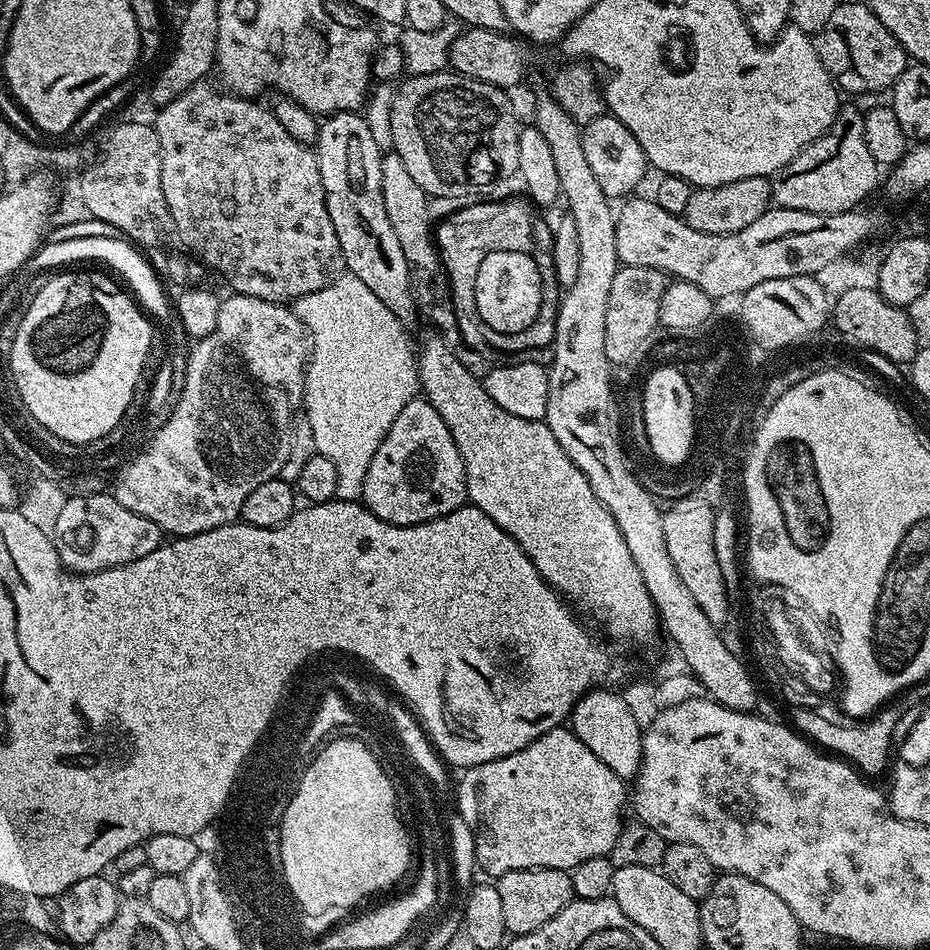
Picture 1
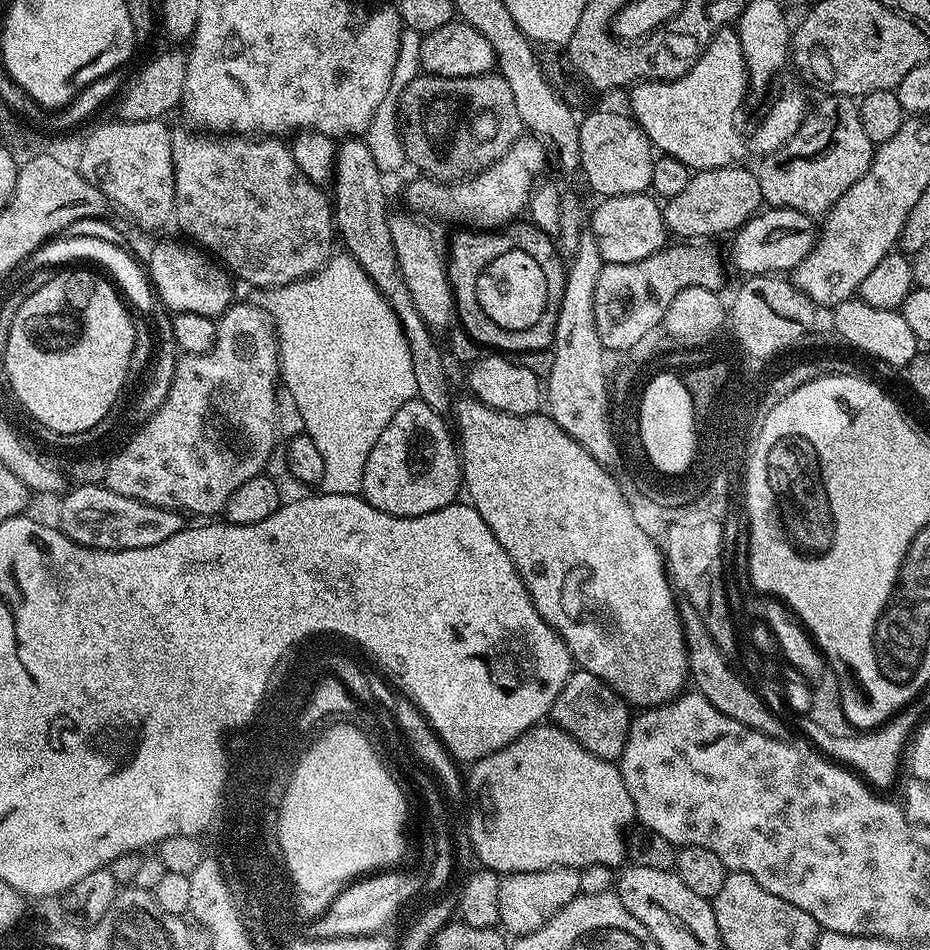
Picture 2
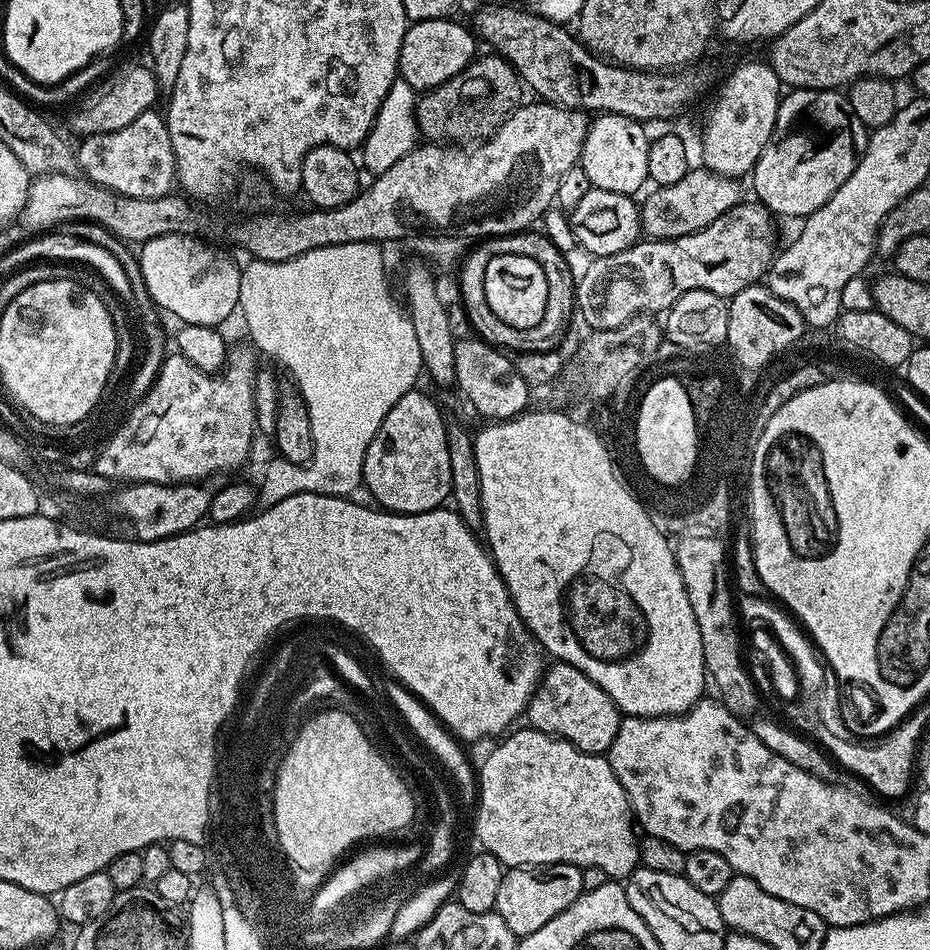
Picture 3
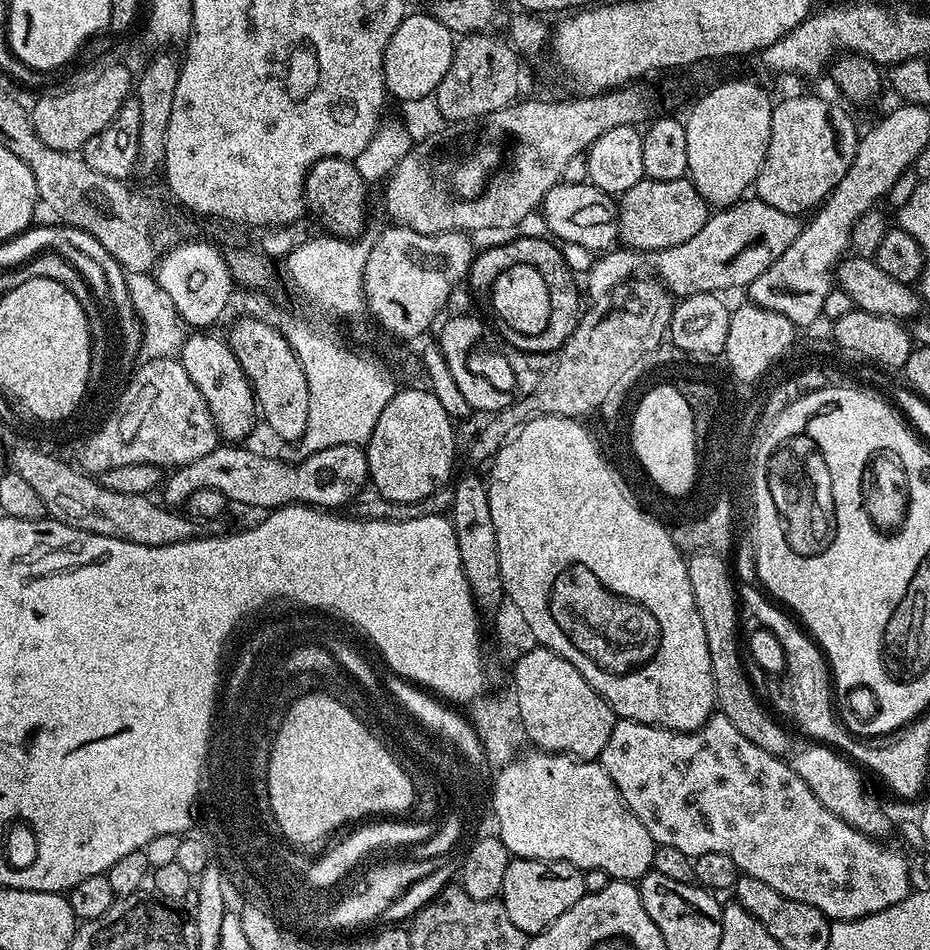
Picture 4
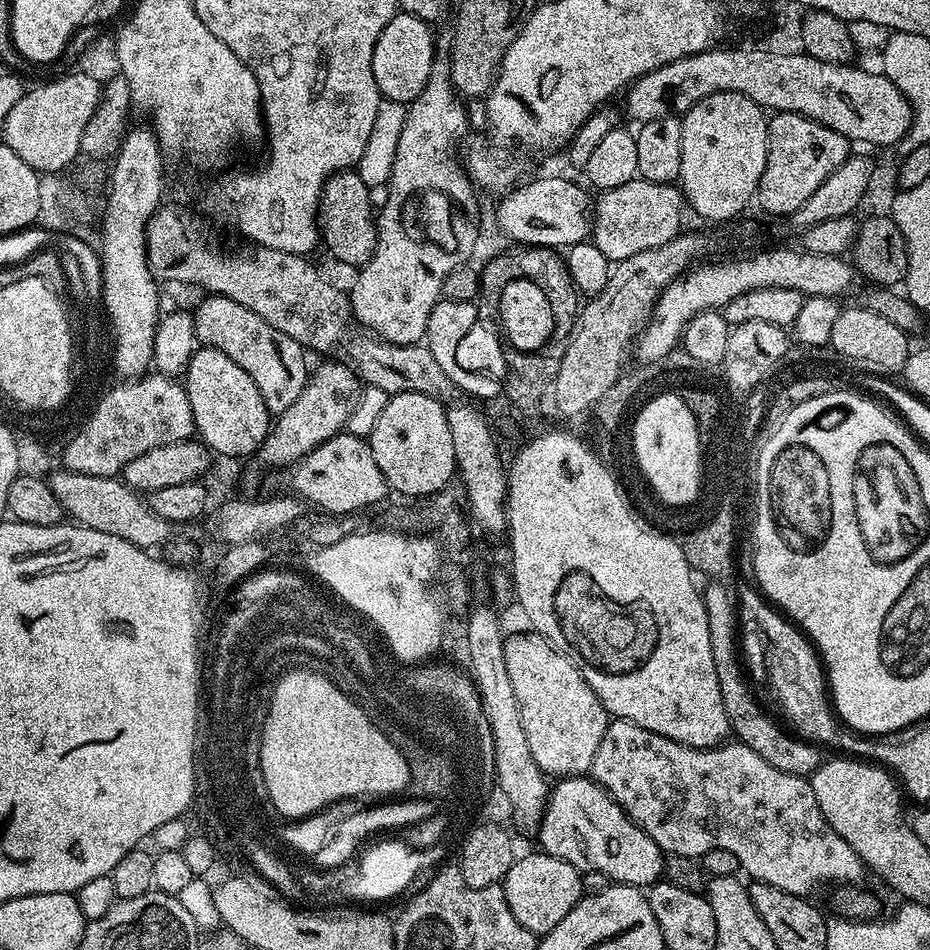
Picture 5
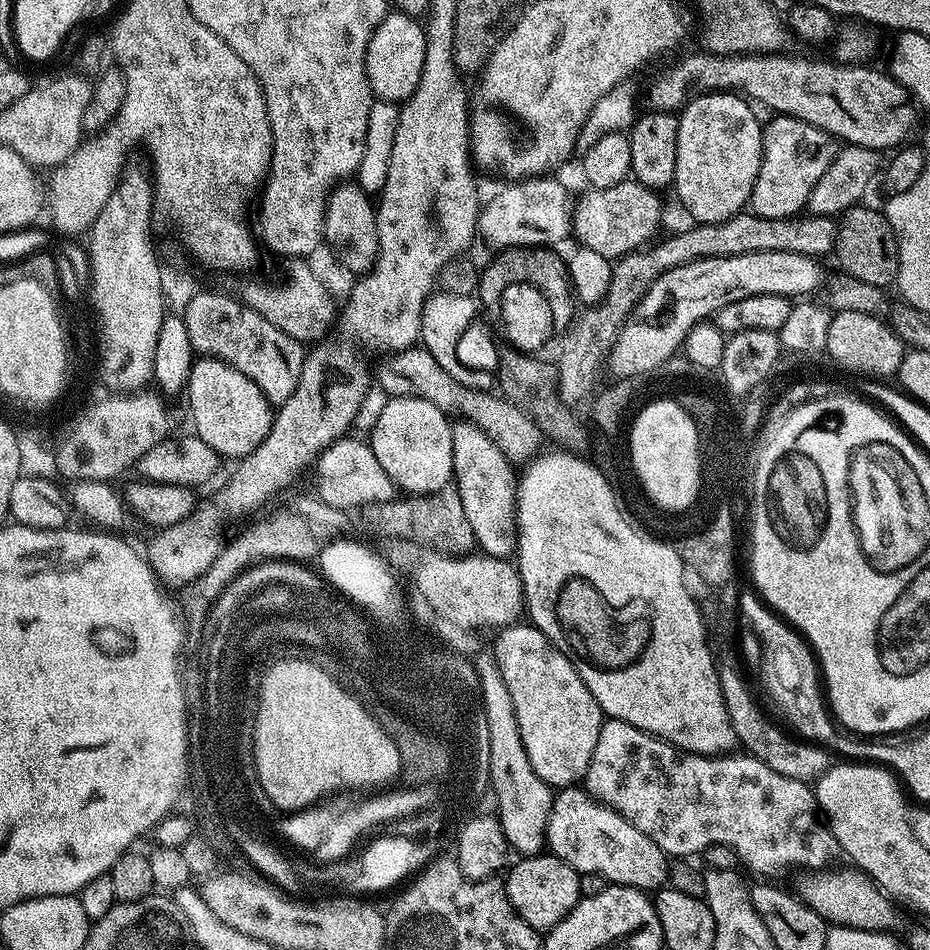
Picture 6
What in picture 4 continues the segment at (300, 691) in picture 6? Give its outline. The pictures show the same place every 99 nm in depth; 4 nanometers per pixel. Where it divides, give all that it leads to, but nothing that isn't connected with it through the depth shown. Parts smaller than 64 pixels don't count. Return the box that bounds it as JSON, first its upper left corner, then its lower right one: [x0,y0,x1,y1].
[268,700,418,845]

